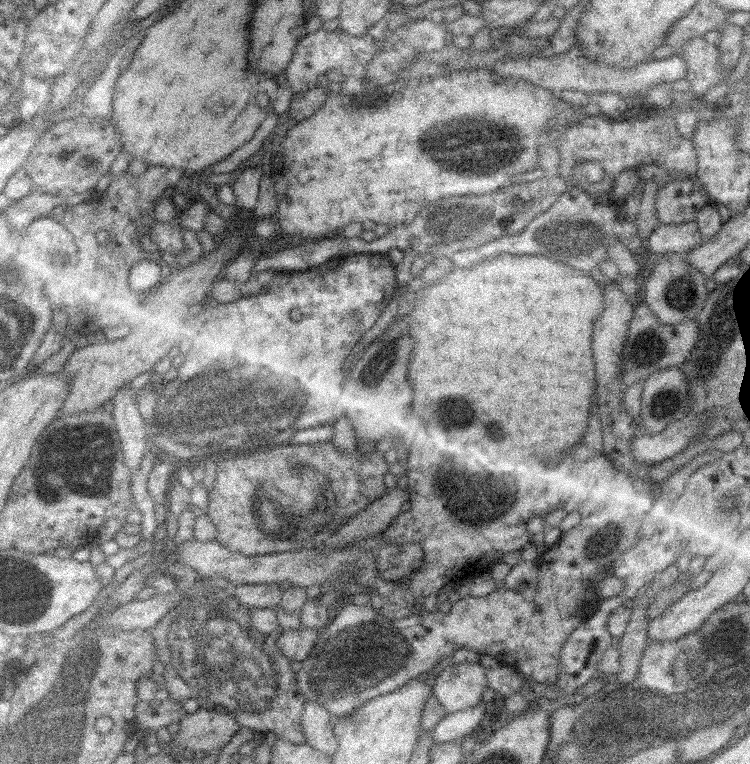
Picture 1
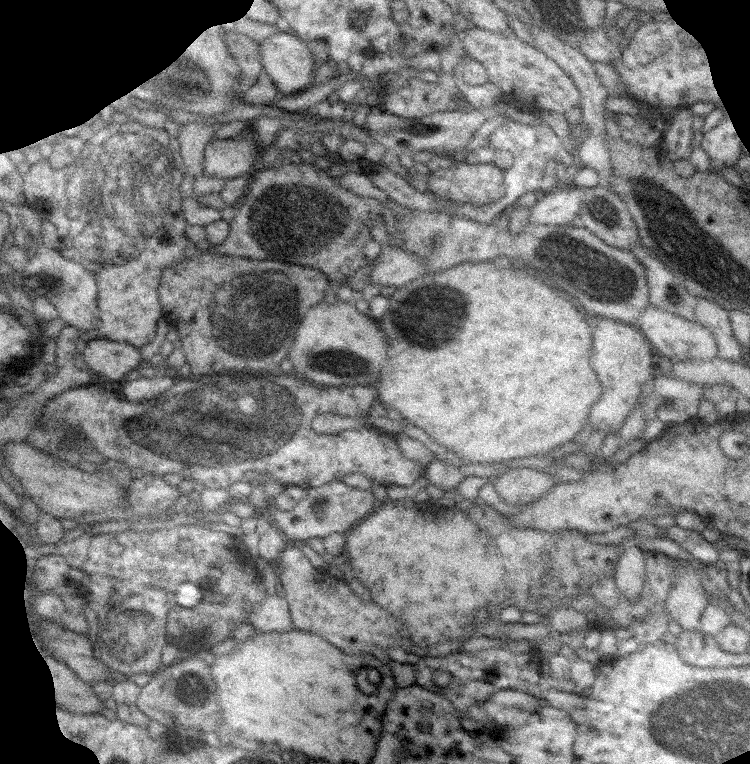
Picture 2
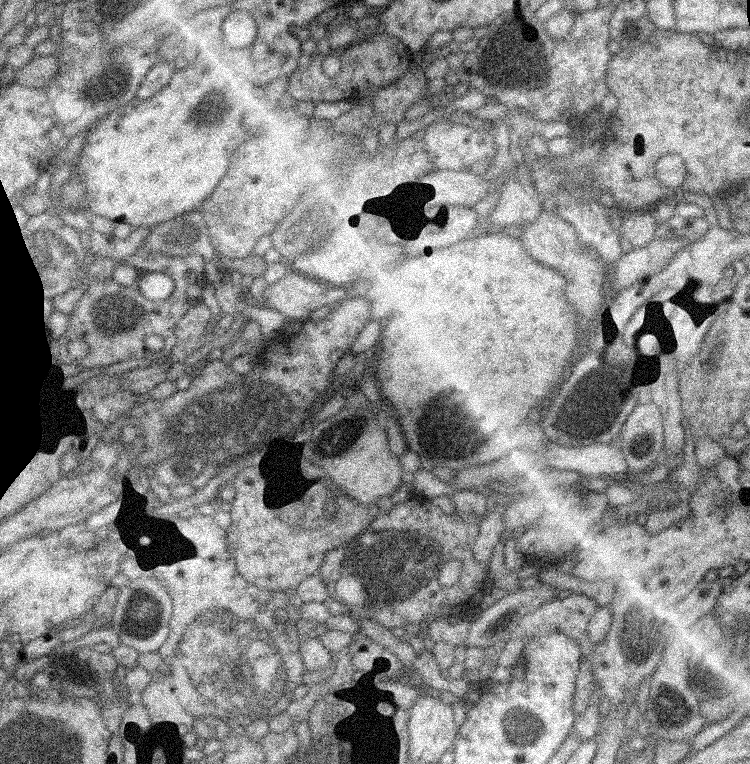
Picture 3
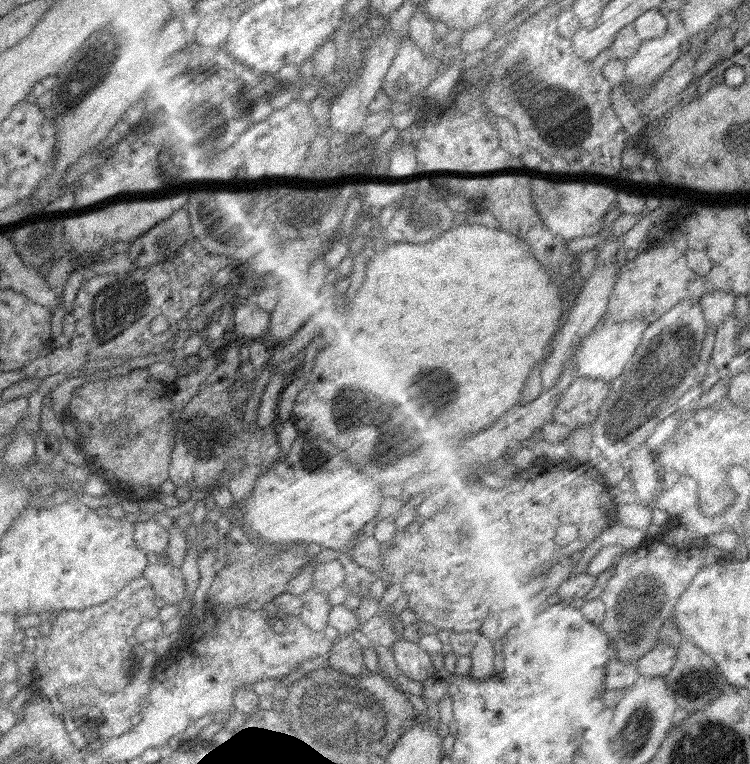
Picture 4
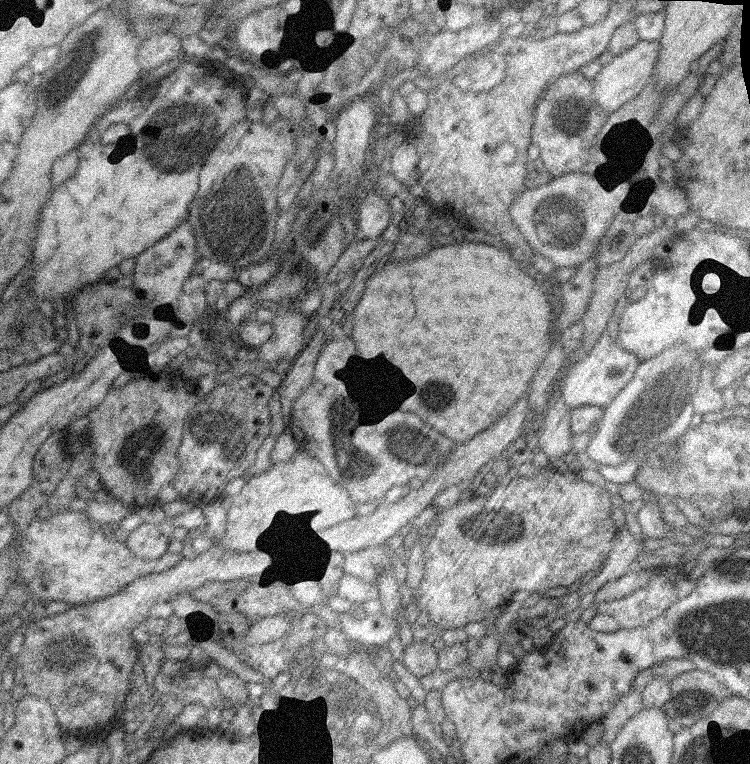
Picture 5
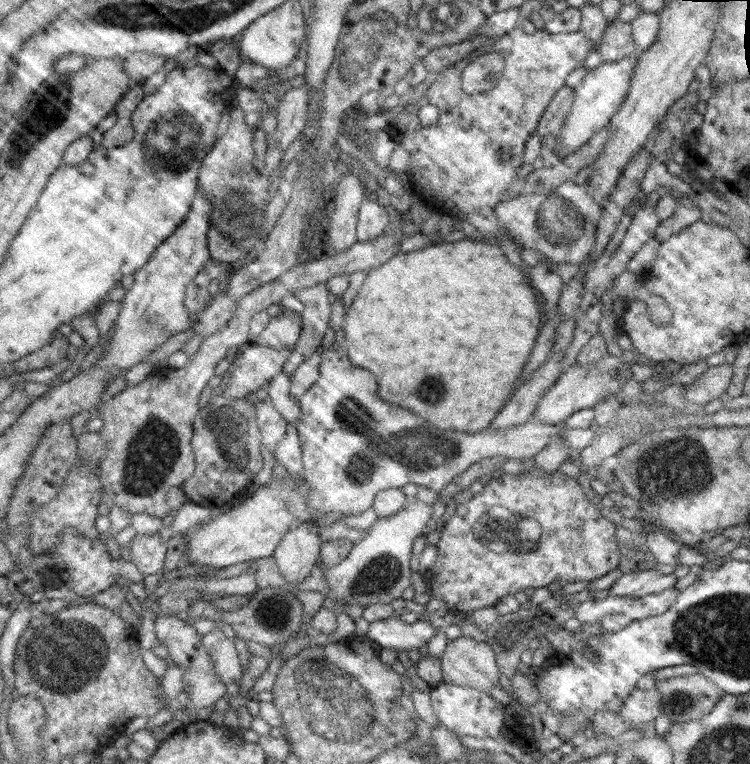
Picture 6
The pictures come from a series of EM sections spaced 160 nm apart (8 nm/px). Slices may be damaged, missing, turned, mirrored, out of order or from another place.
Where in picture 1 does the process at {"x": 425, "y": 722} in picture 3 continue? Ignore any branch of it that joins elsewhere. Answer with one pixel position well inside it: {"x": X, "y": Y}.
{"x": 462, "y": 685}

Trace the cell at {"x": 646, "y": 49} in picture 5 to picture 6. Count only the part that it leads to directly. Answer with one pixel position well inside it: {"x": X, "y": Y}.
{"x": 600, "y": 96}

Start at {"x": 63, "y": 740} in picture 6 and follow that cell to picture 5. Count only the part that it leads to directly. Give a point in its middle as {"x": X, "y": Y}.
{"x": 91, "y": 644}

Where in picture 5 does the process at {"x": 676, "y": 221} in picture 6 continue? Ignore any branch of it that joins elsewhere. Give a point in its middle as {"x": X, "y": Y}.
{"x": 609, "y": 283}

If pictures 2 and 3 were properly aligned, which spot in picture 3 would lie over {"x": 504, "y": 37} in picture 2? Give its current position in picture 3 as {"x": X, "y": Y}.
{"x": 646, "y": 647}

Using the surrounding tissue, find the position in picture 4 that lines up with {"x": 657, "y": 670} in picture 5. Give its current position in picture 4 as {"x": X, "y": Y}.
{"x": 652, "y": 657}

